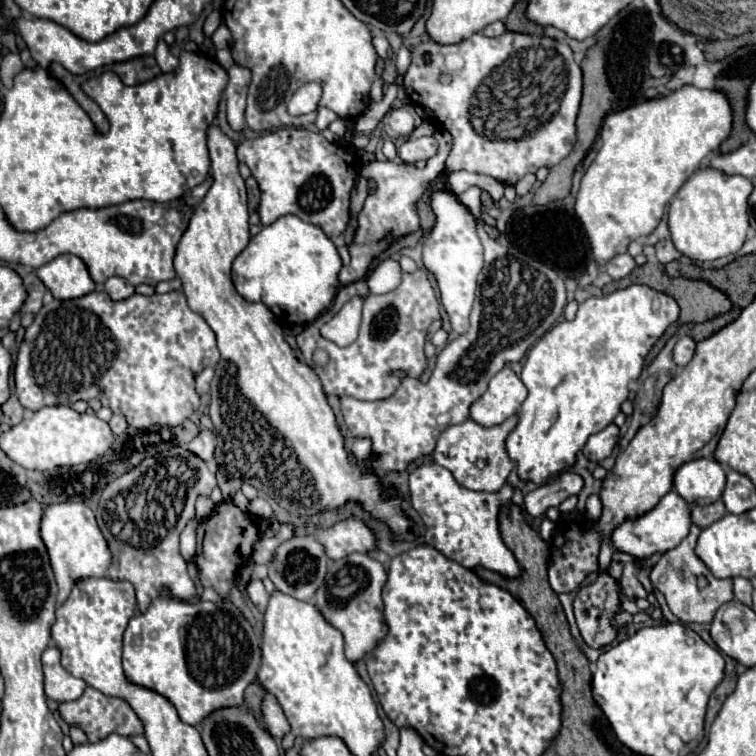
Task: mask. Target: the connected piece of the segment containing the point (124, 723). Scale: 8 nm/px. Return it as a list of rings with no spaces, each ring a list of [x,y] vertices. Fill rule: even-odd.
[[[86,687],[84,695],[76,701],[70,703],[60,703],[58,707],[60,717],[68,723],[68,725],[78,725],[80,729],[84,729],[88,741],[100,741],[112,733],[118,733],[122,737],[132,737],[132,735],[142,735],[144,727],[140,717],[134,713],[132,707],[128,707],[124,701],[120,701],[118,697],[108,697],[102,695],[98,689]],[[120,705],[120,707],[118,707]],[[124,705],[124,707],[122,707]]]

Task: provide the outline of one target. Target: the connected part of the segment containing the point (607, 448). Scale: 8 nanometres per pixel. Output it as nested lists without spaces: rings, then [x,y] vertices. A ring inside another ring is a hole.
[[[610,423],[606,429],[594,433],[594,435],[586,441],[586,445],[584,445],[584,455],[586,455],[590,461],[598,463],[598,461],[606,459],[606,457],[612,453],[612,449],[616,447],[616,443],[618,443],[618,427],[616,427],[614,423]]]

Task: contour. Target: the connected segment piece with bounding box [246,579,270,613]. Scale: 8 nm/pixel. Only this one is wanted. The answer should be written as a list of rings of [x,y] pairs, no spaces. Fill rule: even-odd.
[[[256,579],[256,581],[250,581],[250,583],[248,583],[248,589],[246,589],[246,595],[248,595],[248,599],[256,605],[256,609],[258,609],[260,613],[264,613],[270,595],[266,593],[262,581],[258,581],[258,579]]]

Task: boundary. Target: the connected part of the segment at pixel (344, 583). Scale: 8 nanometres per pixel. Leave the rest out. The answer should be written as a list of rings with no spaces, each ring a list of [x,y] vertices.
[[[352,553],[328,567],[328,575],[312,599],[322,617],[344,635],[346,657],[352,663],[364,659],[364,655],[384,639],[384,633],[388,633],[382,601],[382,587],[386,579],[388,575],[376,559],[362,553]]]

